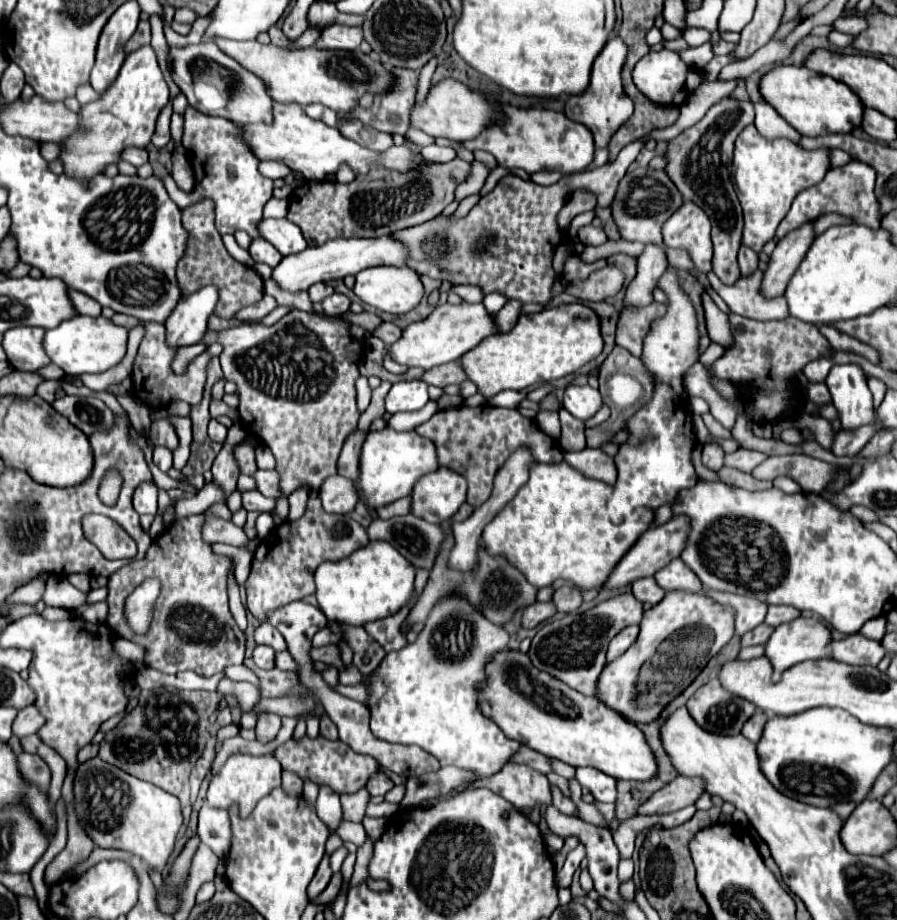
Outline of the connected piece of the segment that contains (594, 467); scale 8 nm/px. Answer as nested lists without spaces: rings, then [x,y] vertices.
[[[584,448],[580,452],[566,452],[564,462],[568,462],[574,470],[584,474],[586,478],[600,480],[600,482],[606,482],[606,484],[616,482],[614,460],[608,458],[598,448]]]

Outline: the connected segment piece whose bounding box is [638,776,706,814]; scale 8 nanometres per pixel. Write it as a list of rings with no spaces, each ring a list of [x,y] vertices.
[[[678,776],[666,788],[658,790],[648,802],[644,802],[638,814],[668,814],[668,812],[686,808],[690,804],[696,804],[696,800],[702,794],[706,794],[704,784],[706,784],[704,778]]]

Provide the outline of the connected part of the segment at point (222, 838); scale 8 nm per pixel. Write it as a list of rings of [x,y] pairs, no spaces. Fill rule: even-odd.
[[[204,804],[198,816],[198,838],[206,846],[210,846],[210,850],[216,856],[224,858],[230,850],[230,838],[232,838],[228,812]]]

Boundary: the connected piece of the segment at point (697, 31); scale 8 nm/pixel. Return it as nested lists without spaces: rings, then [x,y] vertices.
[[[687,28],[684,30],[684,40],[688,46],[700,46],[704,42],[710,42],[710,32],[702,28]]]

